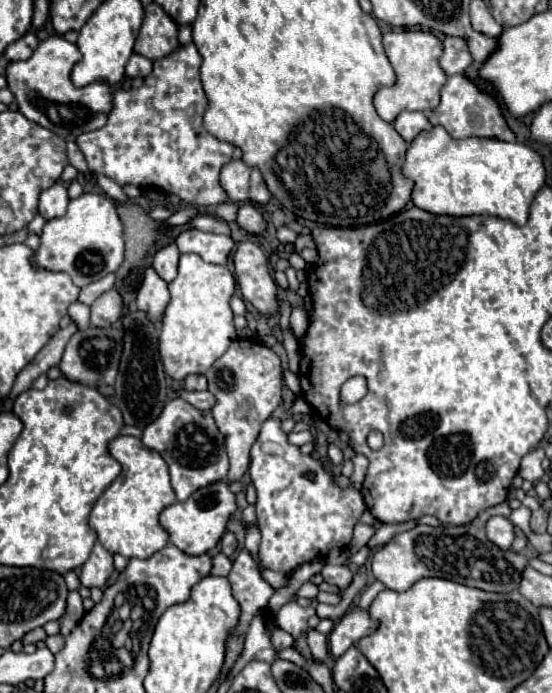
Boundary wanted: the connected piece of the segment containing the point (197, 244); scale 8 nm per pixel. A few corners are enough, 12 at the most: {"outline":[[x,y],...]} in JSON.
{"outline":[[188,229],[178,235],[180,253],[224,265],[234,241],[228,235]]}

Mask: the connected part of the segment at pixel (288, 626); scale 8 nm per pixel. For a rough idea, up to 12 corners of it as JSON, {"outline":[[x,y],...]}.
{"outline":[[294,601],[276,613],[278,626],[295,638],[294,647],[308,657],[308,619],[316,613],[312,605]]}

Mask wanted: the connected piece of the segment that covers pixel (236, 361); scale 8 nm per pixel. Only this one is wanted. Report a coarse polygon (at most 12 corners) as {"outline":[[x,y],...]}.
{"outline":[[236,339],[206,371],[228,479],[280,405],[282,367],[262,343]]}

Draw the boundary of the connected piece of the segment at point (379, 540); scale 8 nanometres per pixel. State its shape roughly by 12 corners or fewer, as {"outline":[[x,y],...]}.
{"outline":[[416,523],[380,525],[367,545],[371,550],[388,543],[396,533]]}

